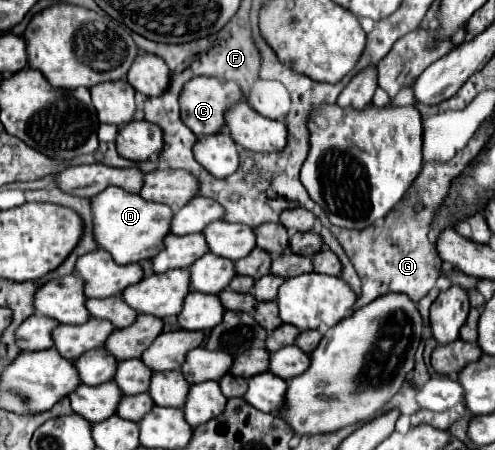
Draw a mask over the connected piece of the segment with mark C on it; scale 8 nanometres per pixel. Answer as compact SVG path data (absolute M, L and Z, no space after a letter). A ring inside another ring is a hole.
M196 76L184 84L178 96L180 118L198 138L202 138L206 134L218 132L224 126L224 112L230 106L234 106L238 100L242 100L242 90L238 84L218 80L218 78L208 78L208 76Z

